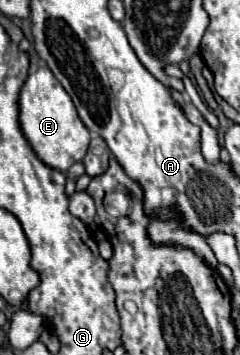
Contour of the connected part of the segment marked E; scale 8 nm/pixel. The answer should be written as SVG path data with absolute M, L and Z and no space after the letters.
M39 67L35 73L27 77L19 91L19 123L25 139L37 153L37 157L61 171L67 173L69 167L75 161L81 161L89 147L89 131L83 125L83 121L77 115L77 109L67 95L67 91L61 87L61 83L53 77L49 67Z

